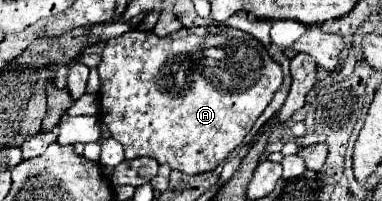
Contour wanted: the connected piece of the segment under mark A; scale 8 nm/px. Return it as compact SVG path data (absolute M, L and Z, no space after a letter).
M226 25L182 27L168 37L156 37L152 31L128 31L106 41L96 69L100 75L100 121L108 127L112 139L124 145L124 157L152 157L160 165L170 165L186 175L212 171L226 161L282 85L282 69L264 45Z

